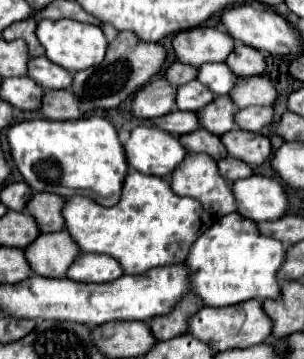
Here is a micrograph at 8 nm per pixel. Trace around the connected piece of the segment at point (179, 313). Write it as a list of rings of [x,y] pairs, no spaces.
[[[188,293],[188,297],[184,297],[184,301],[180,301],[180,305],[176,305],[176,309],[170,309],[168,315],[150,319],[152,335],[158,341],[168,341],[172,337],[186,333],[188,317],[192,317],[200,307],[202,307],[202,301],[196,295]]]

